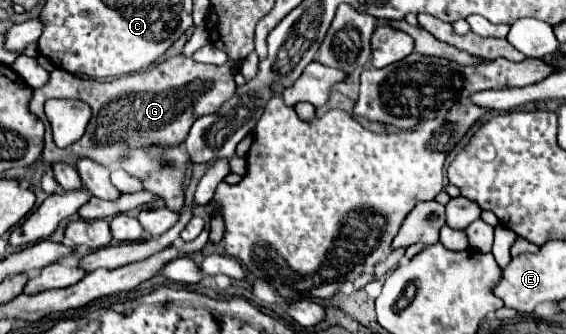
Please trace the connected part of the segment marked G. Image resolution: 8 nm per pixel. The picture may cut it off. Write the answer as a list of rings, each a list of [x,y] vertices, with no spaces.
[[[177,55],[161,61],[159,65],[133,73],[115,81],[95,81],[95,79],[79,79],[63,69],[53,69],[49,81],[33,89],[31,111],[45,119],[43,103],[51,97],[61,99],[81,99],[91,105],[93,117],[87,127],[87,133],[75,141],[73,145],[59,149],[51,137],[51,131],[45,131],[45,149],[43,159],[49,163],[69,161],[75,157],[87,155],[97,163],[119,163],[123,153],[135,147],[149,147],[155,143],[163,145],[179,145],[185,141],[191,123],[195,119],[219,111],[221,103],[225,103],[235,93],[235,75],[241,71],[241,61],[227,61],[225,65],[207,65],[197,63],[191,57]]]

